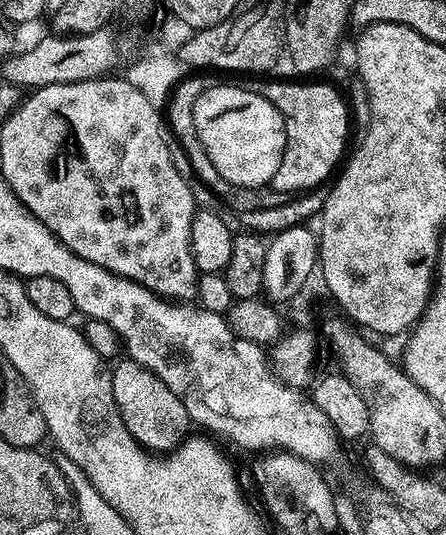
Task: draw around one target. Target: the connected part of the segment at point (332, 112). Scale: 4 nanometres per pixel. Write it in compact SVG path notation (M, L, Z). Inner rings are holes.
M320 79L309 80L312 81L309 85L287 85L284 81L260 81L254 85L258 95L274 103L286 127L282 163L278 163L278 171L274 171L274 179L270 183L271 188L284 193L280 195L299 195L323 186L337 172L349 148L348 105L334 86L323 85L316 80Z

